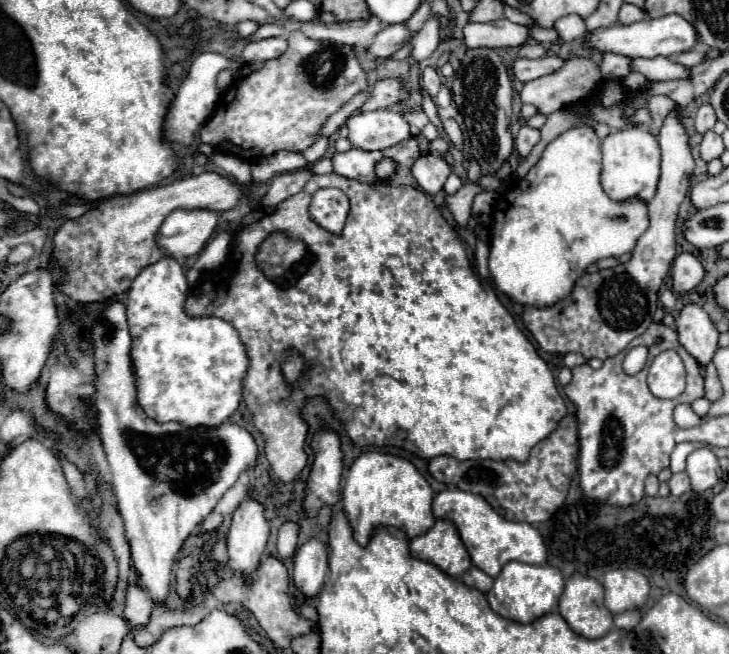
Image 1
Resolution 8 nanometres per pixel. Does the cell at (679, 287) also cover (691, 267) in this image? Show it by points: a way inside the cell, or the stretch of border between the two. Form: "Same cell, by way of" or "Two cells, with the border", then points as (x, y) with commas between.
Same cell, by way of (691, 280)

